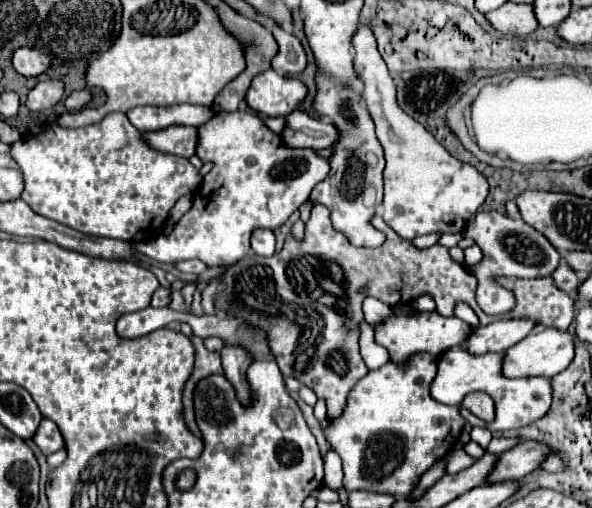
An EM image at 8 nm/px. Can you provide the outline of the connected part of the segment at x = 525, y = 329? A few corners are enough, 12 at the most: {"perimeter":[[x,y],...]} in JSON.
{"perimeter":[[531,318],[479,326],[465,340],[473,354],[505,352],[537,328]]}

